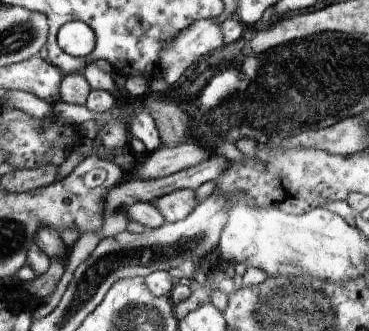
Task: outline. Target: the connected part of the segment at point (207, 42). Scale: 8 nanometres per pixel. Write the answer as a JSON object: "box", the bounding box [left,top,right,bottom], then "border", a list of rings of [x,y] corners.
{"box":[161,18,224,85],"border":[[[214,18],[196,20],[190,27],[183,29],[174,41],[168,41],[167,49],[161,56],[162,76],[167,80],[168,85],[173,85],[182,74],[187,73],[187,69],[195,64],[200,55],[207,55],[224,44],[224,31],[221,24],[214,21]]]}

